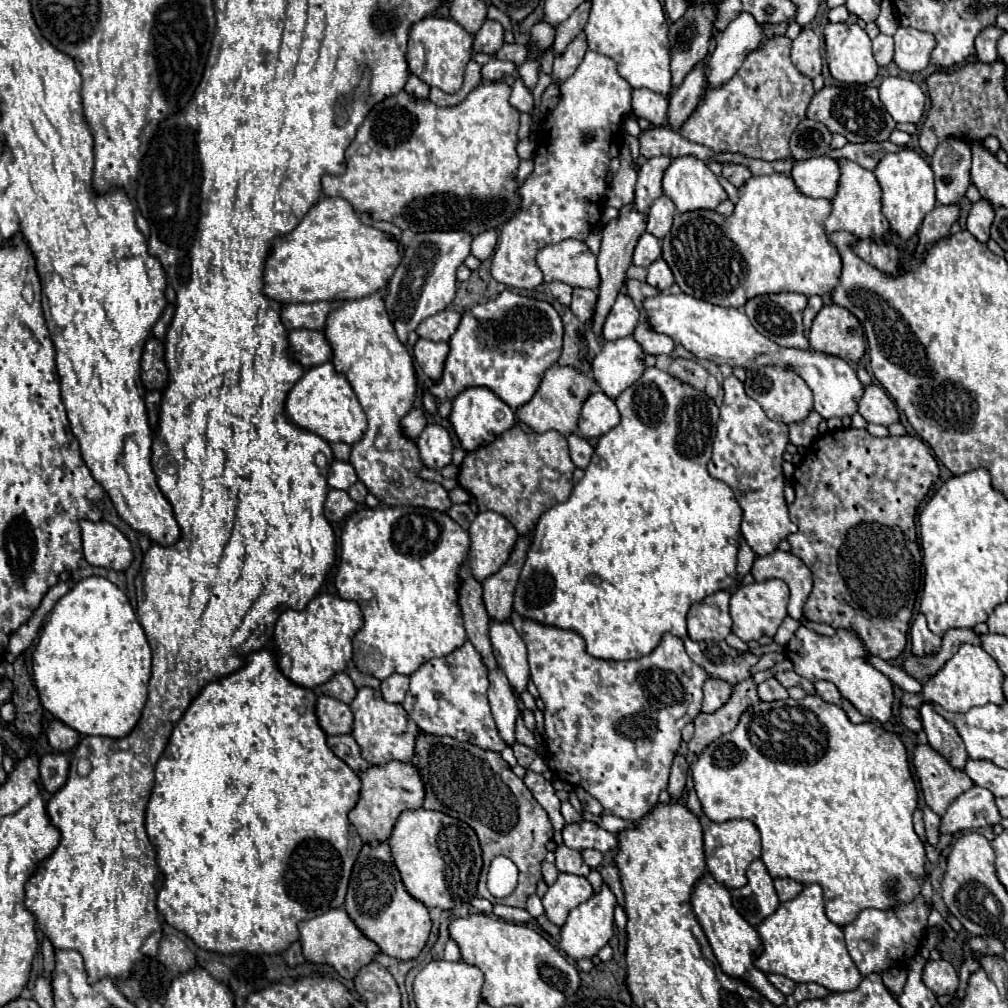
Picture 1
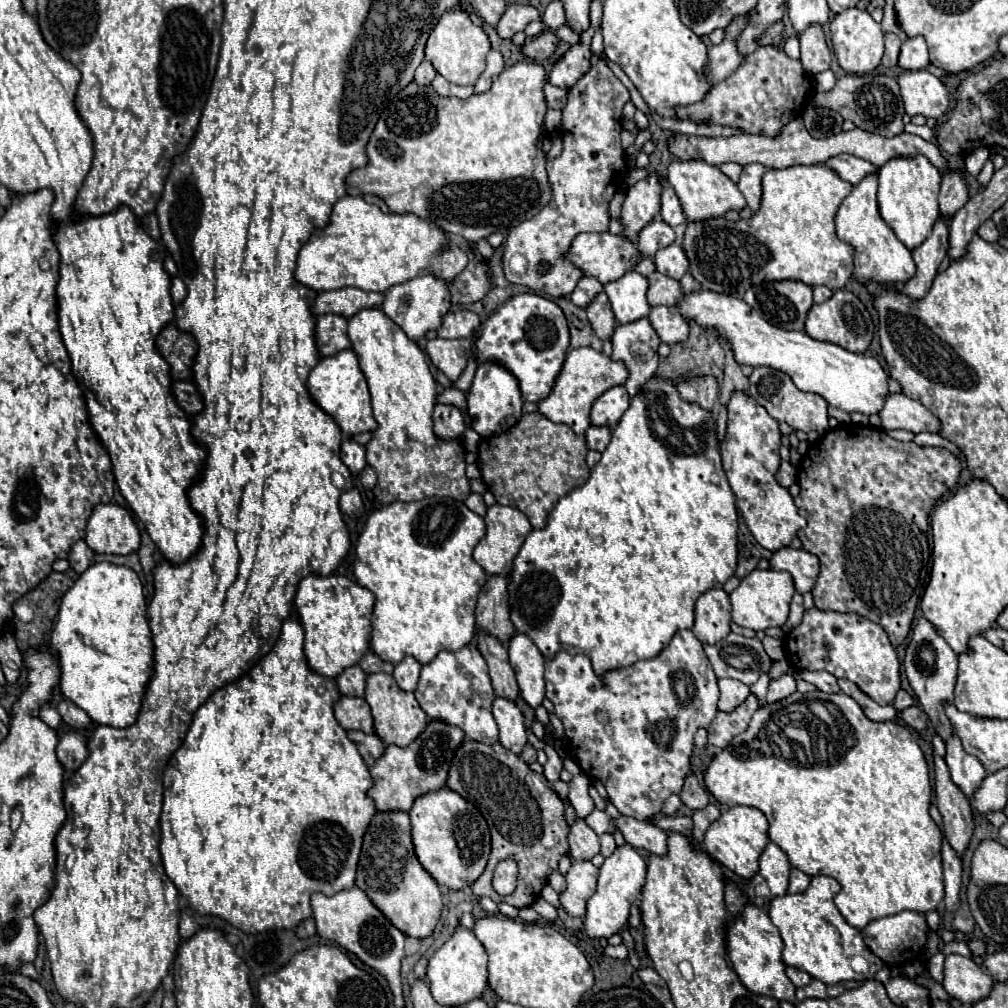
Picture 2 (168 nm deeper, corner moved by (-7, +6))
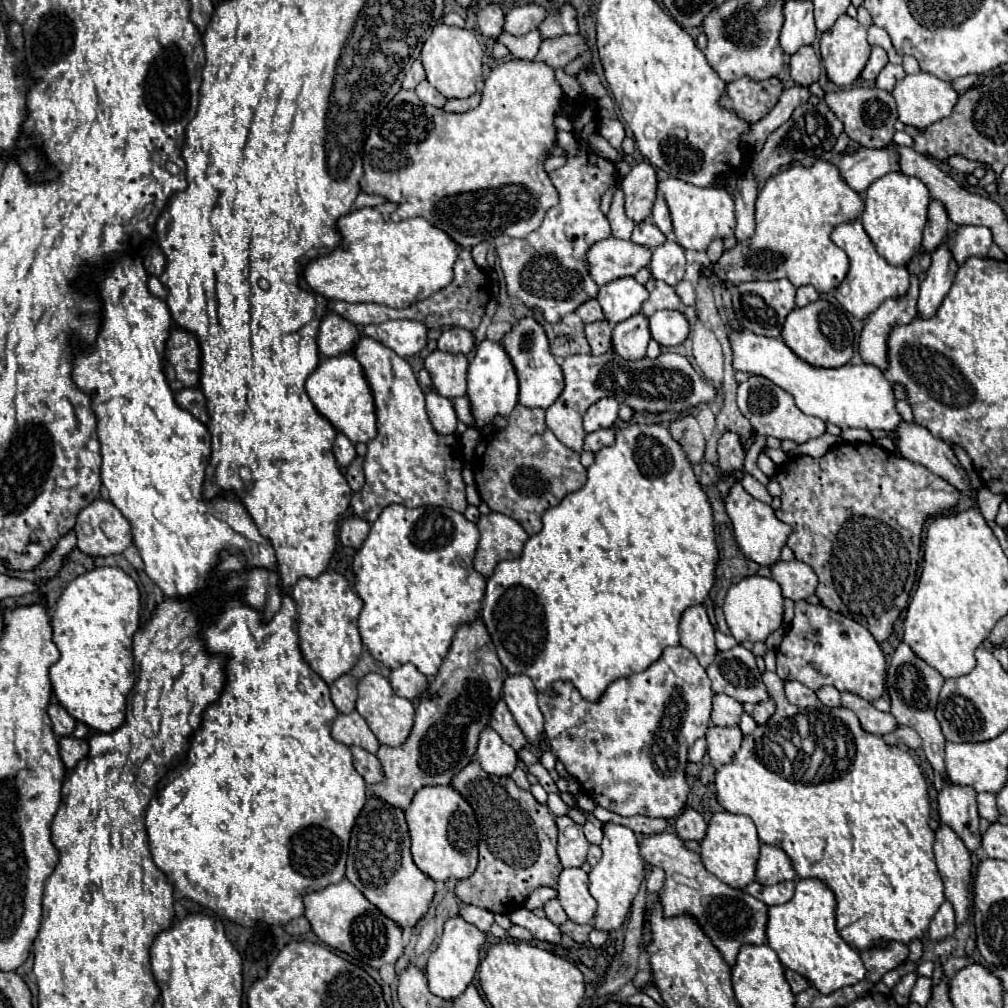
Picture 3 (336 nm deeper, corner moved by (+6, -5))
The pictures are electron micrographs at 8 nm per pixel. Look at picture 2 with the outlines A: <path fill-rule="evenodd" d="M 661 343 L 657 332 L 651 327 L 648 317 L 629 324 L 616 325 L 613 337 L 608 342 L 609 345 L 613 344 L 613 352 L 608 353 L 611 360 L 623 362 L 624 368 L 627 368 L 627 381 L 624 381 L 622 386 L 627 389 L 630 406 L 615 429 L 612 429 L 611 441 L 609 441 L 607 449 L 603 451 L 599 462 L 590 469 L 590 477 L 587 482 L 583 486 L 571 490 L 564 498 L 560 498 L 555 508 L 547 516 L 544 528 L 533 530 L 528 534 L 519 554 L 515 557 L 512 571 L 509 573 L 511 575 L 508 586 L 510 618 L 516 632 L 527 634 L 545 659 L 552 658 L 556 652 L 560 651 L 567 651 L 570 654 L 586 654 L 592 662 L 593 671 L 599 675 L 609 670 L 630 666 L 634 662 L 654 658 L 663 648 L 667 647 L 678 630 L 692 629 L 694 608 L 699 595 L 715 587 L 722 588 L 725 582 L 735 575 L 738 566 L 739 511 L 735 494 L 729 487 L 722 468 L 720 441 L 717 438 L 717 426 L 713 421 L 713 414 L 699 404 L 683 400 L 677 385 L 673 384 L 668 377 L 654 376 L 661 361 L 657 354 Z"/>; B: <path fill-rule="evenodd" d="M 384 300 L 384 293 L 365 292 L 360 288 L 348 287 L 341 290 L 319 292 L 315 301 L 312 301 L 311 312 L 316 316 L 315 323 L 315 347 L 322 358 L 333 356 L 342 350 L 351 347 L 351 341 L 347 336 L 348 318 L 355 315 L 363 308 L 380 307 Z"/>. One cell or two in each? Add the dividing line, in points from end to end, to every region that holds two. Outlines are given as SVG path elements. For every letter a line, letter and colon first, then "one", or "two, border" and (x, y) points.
A: two, border (653, 376), (636, 394), (630, 397)
B: two, border (316, 317), (320, 314), (338, 314), (347, 319)

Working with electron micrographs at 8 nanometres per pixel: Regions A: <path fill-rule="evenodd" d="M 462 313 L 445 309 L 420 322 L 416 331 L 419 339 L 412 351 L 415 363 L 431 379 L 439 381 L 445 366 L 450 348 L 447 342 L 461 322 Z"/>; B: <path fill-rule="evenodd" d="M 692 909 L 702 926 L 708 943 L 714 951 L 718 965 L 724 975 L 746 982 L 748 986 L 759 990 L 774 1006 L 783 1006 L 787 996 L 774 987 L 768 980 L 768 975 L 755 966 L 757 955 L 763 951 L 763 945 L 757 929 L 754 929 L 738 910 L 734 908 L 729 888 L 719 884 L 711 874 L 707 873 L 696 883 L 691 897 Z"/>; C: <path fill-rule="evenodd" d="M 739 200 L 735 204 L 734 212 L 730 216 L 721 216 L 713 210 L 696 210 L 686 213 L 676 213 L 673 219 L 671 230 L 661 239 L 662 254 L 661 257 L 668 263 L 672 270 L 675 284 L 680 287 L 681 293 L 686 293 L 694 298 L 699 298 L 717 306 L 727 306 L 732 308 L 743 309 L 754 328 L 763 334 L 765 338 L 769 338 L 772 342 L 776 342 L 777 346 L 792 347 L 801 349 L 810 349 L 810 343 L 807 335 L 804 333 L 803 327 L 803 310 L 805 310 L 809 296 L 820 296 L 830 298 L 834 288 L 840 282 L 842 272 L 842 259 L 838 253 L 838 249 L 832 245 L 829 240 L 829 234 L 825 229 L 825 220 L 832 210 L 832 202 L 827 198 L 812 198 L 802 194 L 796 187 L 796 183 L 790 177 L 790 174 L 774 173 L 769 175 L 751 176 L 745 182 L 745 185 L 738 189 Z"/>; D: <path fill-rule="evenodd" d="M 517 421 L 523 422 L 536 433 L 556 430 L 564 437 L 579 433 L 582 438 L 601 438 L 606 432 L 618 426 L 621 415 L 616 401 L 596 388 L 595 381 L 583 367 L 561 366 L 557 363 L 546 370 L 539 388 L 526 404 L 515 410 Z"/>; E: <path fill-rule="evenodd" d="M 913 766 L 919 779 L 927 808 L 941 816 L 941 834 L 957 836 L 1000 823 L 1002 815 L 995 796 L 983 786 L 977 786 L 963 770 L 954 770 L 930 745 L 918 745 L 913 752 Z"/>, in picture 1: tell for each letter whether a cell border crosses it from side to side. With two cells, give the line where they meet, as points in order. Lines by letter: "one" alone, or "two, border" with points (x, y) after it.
A: two, border (419, 338), (424, 337), (434, 341), (446, 342)
B: one
C: two, border (807, 297), (803, 293), (795, 291), (765, 293), (751, 297), (742, 308)
D: two, border (596, 388), (585, 398), (581, 405), (576, 431)
E: two, border (973, 784), (947, 808), (941, 817)

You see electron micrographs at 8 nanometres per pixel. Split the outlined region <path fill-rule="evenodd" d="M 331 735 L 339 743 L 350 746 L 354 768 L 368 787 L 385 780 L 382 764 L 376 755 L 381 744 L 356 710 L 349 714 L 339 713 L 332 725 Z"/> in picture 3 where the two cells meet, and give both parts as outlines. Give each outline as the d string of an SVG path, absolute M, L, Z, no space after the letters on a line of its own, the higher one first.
M356 710L349 714L339 713L332 725L331 735L339 743L362 747L373 754L381 747L376 735Z
M350 746L350 750L353 755L354 768L362 775L368 787L385 780L382 764L376 754L357 746Z

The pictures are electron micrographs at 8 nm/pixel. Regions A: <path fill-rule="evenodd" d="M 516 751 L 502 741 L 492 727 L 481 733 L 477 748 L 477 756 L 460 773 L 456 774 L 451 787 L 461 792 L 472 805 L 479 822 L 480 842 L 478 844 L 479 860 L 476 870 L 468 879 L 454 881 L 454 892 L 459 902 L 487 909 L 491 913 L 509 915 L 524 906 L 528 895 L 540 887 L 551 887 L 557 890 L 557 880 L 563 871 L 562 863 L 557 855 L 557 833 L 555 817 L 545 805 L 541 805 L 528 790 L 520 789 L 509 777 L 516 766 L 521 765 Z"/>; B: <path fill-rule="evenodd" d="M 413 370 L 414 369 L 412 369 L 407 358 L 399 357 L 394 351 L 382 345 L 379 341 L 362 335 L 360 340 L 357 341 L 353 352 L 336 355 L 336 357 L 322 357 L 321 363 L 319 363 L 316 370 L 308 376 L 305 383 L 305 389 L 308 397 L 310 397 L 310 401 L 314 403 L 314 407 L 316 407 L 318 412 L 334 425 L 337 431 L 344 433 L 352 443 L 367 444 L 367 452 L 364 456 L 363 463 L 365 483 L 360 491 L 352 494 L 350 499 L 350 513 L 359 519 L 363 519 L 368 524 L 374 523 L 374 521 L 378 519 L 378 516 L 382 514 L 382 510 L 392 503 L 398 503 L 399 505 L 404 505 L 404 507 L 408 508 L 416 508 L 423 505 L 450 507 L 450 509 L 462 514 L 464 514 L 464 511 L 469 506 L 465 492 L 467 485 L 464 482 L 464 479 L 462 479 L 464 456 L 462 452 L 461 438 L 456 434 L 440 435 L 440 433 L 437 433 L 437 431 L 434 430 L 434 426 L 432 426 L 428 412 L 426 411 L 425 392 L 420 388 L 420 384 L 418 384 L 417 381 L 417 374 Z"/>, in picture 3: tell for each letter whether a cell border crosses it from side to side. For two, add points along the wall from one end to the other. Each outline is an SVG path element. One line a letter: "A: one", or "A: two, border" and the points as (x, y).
A: two, border (476, 758), (478, 765), (487, 774), (499, 777), (508, 776)
B: two, border (353, 352), (352, 354), (363, 368), (375, 407), (377, 432), (366, 443)

